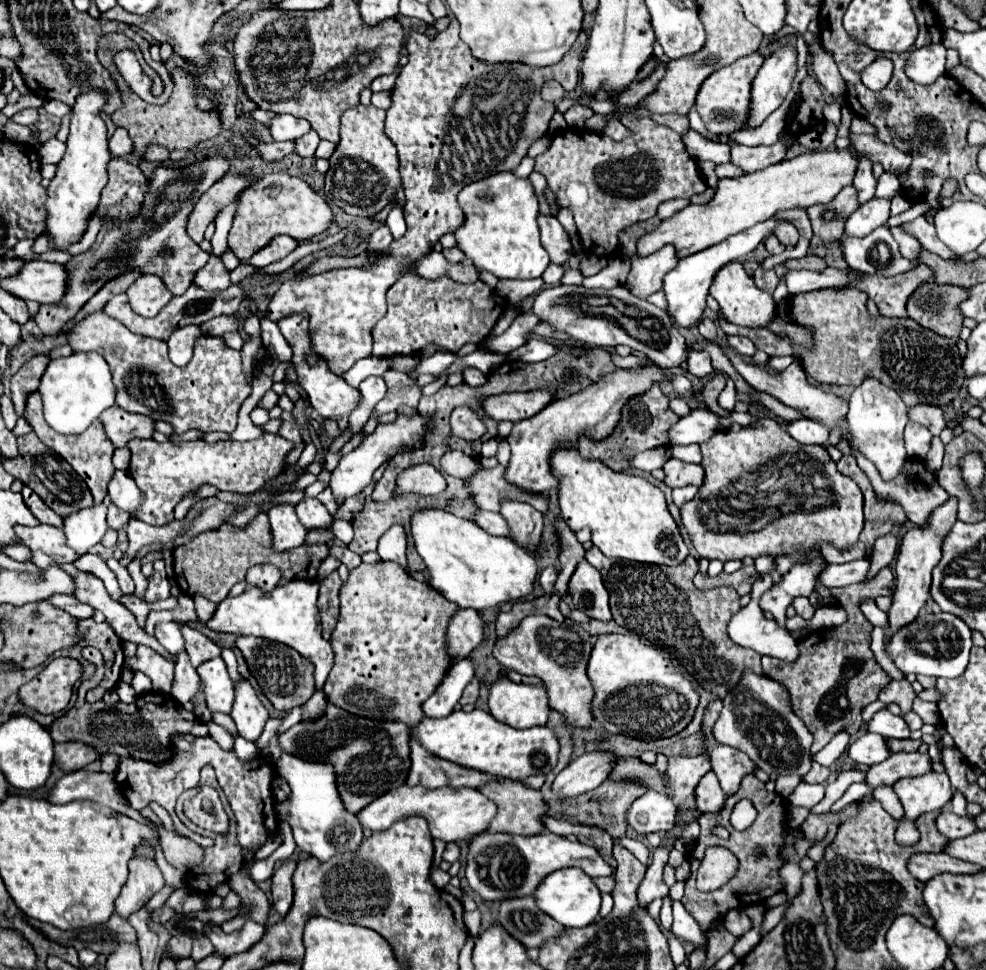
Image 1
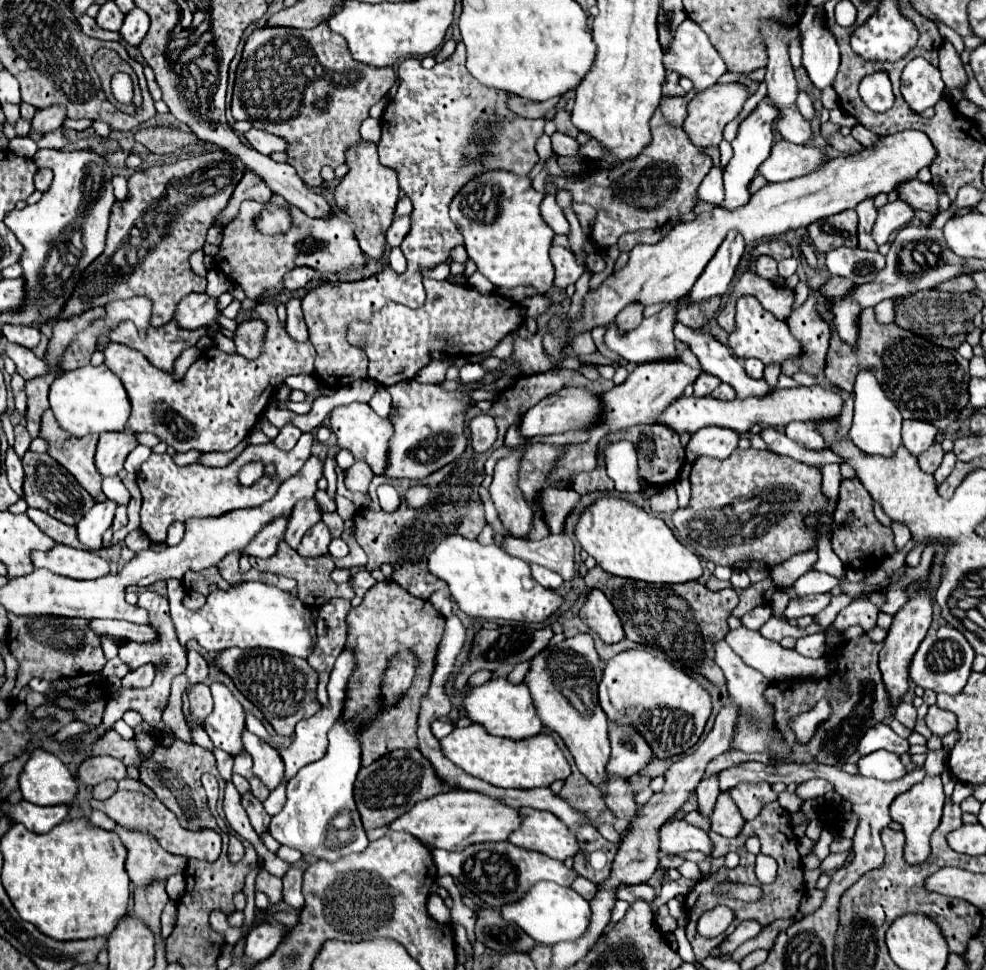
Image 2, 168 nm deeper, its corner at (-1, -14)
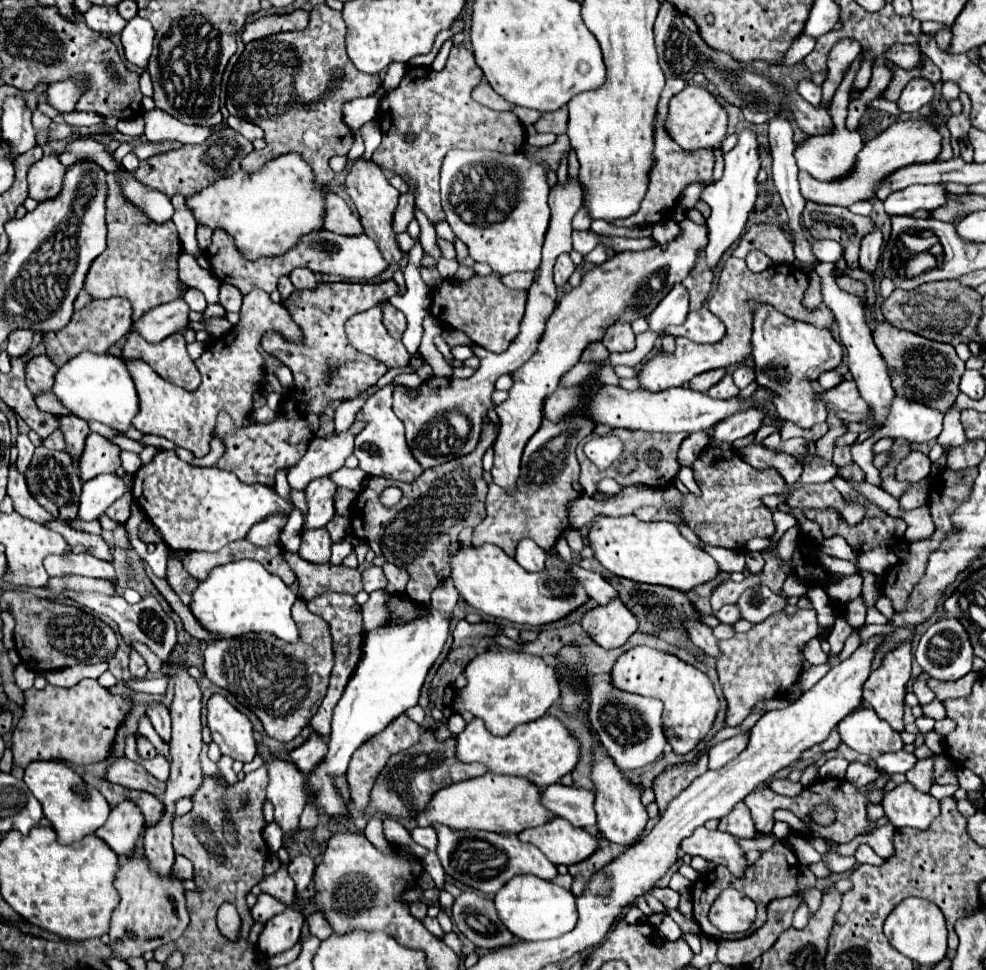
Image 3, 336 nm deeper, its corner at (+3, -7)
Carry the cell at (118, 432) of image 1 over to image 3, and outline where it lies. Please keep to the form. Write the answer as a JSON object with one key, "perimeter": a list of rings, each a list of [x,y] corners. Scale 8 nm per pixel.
{"perimeter":[[[91,433],[81,455],[81,479],[89,481],[101,473],[117,473],[121,467],[121,449],[99,433]]]}

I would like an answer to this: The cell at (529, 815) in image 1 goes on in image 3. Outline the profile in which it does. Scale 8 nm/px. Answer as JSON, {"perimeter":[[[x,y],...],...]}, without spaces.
{"perimeter":[[[561,817],[549,819],[549,823],[521,831],[519,841],[537,845],[543,855],[555,865],[573,865],[587,859],[595,849],[597,841],[585,829],[573,827]]]}

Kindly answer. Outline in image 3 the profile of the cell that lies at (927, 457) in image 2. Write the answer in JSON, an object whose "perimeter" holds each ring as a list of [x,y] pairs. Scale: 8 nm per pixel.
{"perimeter":[[[911,451],[897,467],[897,479],[913,479],[921,481],[929,475],[931,471],[931,459],[923,451]]]}

